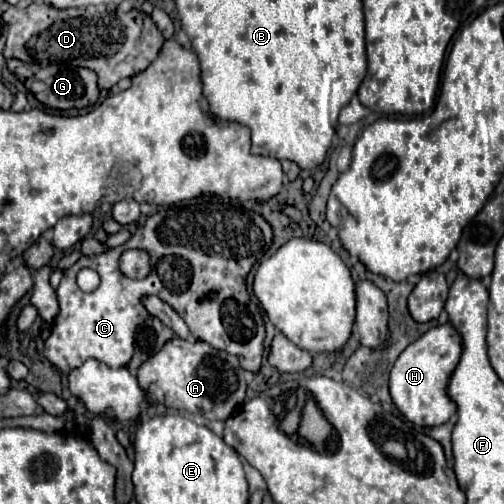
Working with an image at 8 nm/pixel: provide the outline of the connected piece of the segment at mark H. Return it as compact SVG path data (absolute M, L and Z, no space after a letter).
M450 324L436 326L412 342L394 362L390 370L390 396L402 416L422 428L444 424L456 412L454 402L446 394L446 386L452 370L462 354L462 340Z

